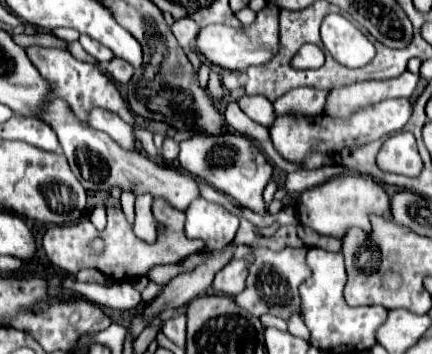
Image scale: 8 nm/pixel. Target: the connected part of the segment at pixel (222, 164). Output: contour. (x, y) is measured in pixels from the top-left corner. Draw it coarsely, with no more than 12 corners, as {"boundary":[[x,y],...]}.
{"boundary":[[237,131],[181,141],[193,177],[265,215],[273,175],[259,143]]}

